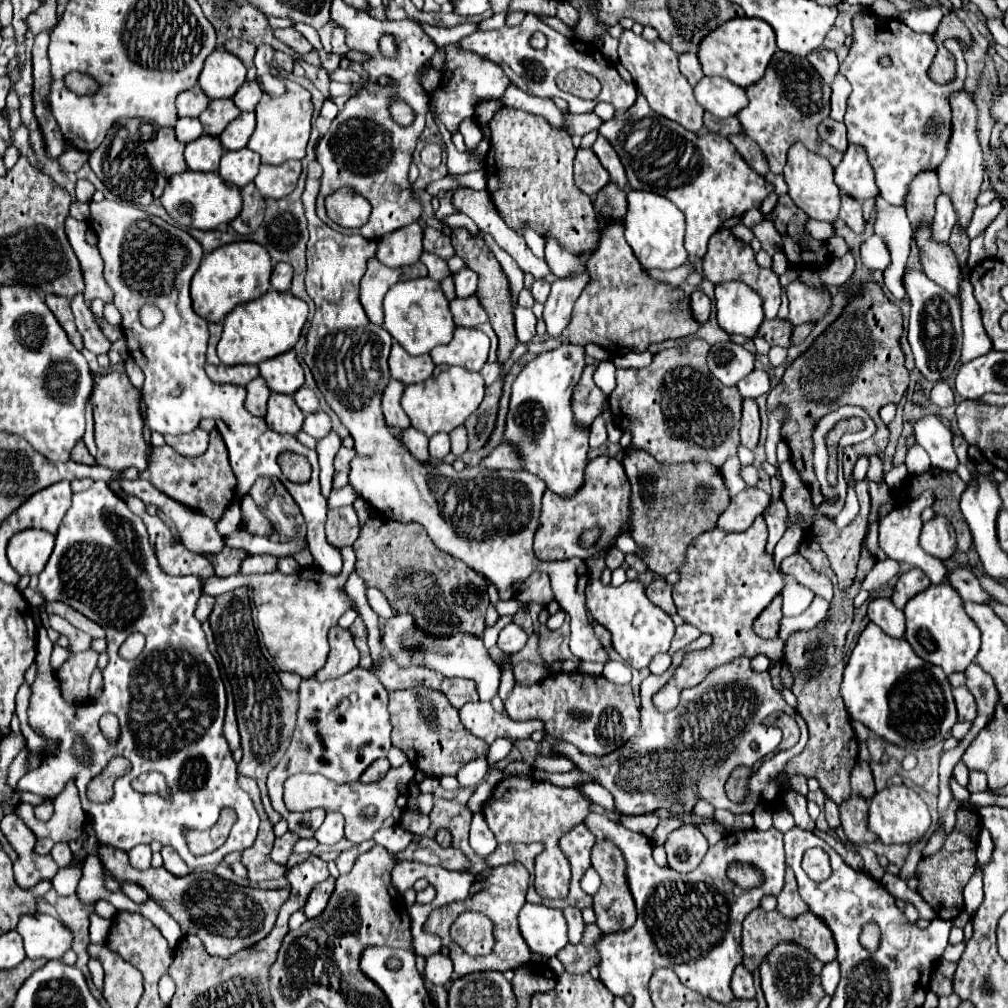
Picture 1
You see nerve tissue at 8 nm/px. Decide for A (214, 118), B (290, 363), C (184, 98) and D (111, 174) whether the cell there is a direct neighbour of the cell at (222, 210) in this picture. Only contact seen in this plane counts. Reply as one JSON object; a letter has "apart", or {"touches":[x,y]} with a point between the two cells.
{"A":"apart","B":"apart","C":"apart","D":{"touches":[176,173]}}

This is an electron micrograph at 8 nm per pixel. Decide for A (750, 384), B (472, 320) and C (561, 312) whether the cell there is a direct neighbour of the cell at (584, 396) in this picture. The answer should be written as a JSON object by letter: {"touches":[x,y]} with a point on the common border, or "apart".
{"A":"apart","B":"apart","C":"apart"}

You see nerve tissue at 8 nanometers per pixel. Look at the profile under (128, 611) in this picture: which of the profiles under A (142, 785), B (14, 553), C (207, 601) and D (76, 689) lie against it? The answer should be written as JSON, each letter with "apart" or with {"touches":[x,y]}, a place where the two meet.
{"A":{"touches":[152,793]},"B":{"touches":[49,555]},"C":{"touches":[196,608]},"D":{"touches":[61,692]}}

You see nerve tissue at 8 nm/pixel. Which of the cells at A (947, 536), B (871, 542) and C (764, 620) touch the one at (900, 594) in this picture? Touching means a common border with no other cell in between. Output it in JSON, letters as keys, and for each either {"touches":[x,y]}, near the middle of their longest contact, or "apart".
{"A":"apart","B":"apart","C":"apart"}

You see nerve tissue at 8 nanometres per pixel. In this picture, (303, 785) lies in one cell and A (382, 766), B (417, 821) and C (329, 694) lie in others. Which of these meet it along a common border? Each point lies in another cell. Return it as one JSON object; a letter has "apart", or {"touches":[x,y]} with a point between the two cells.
{"A":{"touches":[376,780]},"B":{"touches":[401,816]},"C":{"touches":[310,773]}}

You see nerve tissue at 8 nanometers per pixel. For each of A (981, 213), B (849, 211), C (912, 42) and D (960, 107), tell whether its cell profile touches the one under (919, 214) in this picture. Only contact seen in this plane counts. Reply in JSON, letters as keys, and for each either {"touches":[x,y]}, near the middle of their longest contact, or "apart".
{"A":"apart","B":"apart","C":{"touches":[913,179]},"D":{"touches":[938,181]}}

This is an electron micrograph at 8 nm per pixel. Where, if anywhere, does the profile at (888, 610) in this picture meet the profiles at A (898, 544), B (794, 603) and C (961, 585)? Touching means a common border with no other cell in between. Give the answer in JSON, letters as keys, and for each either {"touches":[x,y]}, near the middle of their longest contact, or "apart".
{"A":"apart","B":"apart","C":"apart"}

